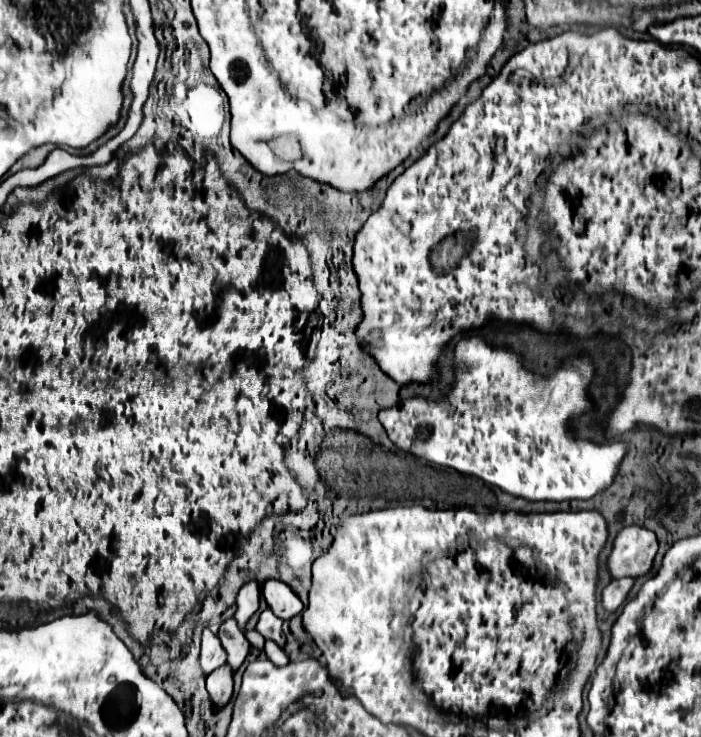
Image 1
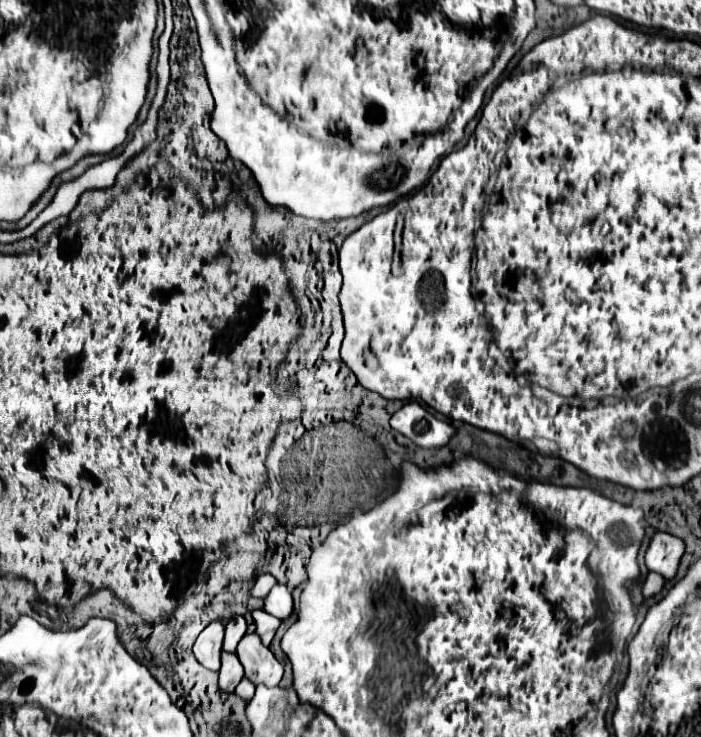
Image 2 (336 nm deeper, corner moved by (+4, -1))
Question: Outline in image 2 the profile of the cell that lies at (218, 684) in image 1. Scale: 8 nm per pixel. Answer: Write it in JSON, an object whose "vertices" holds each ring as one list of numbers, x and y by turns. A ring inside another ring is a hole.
{"vertices":[[222,651,222,667,220,667,220,689,226,693,234,693,236,685,242,681,244,671,236,657,236,653]]}

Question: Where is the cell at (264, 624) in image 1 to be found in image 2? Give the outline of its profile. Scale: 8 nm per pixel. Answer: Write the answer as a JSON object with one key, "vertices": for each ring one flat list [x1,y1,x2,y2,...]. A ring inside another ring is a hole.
{"vertices":[[252,611,252,617,254,617,254,623,256,623,256,633,260,635,262,643,270,645,276,629,280,627,280,619,268,615,266,611]]}

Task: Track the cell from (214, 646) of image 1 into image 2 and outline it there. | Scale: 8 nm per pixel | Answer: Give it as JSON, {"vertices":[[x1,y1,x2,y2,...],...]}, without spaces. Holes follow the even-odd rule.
{"vertices":[[214,621,198,635,198,639,194,643,196,659,202,665,206,665,206,669,210,669,210,671,218,671,220,669,222,637,224,637,224,625,220,621]]}

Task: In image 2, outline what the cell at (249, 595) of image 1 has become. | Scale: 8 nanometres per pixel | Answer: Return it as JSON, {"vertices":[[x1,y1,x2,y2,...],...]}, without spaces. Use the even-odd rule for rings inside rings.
{"vertices":[[268,573,258,575,258,579,256,579,254,587,252,587,252,597,262,597,264,599,274,585,276,585,276,579,272,575,268,575]]}

